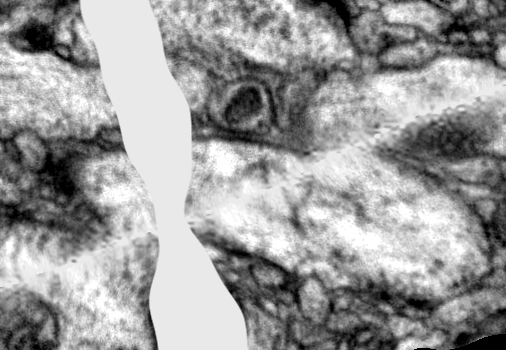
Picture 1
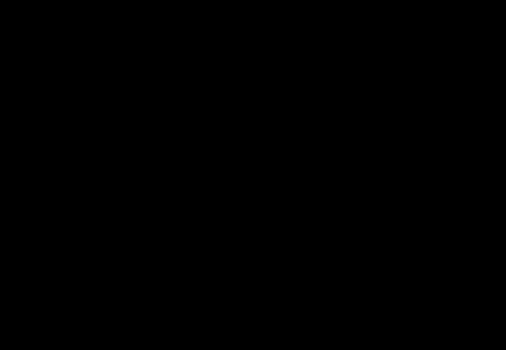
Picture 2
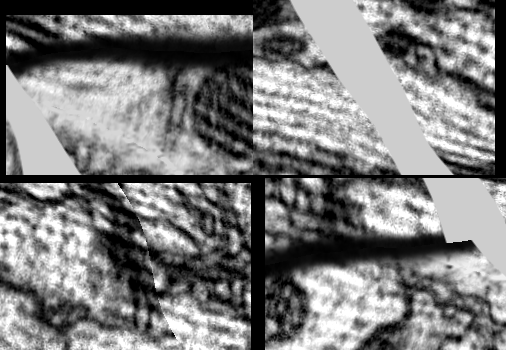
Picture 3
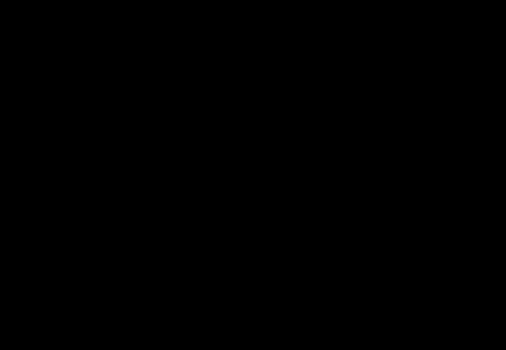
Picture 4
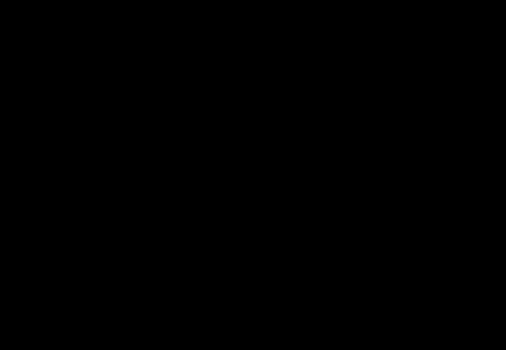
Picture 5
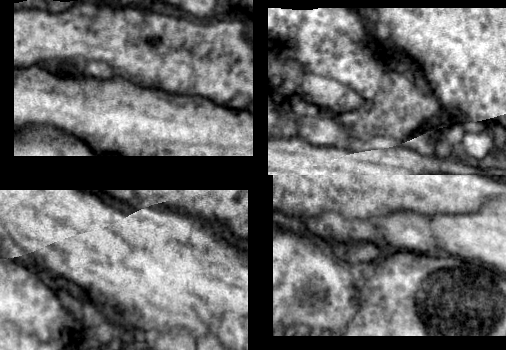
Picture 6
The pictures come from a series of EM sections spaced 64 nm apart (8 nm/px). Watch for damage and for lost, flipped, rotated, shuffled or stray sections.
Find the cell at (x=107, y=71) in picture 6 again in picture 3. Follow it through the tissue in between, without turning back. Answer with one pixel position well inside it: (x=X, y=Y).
(x=426, y=61)

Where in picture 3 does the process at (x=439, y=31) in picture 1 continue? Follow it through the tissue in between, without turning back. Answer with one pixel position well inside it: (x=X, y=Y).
(x=161, y=235)

